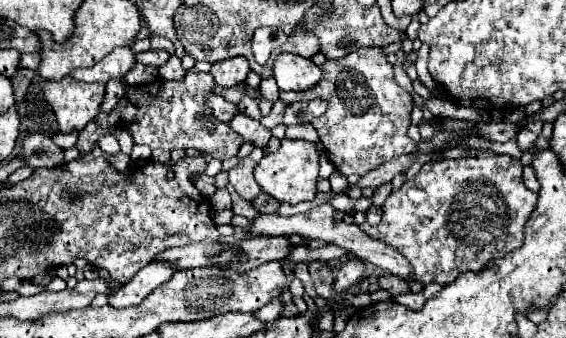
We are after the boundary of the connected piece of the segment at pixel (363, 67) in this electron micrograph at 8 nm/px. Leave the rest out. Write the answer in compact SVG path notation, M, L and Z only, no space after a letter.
M361 48L361 52L351 52L341 60L327 60L321 70L323 78L317 86L309 92L281 92L281 100L285 104L311 98L323 98L329 102L327 112L311 124L315 126L329 160L341 174L365 176L383 162L415 150L415 142L407 136L413 96L399 88L393 76L393 66L385 60L381 48Z

